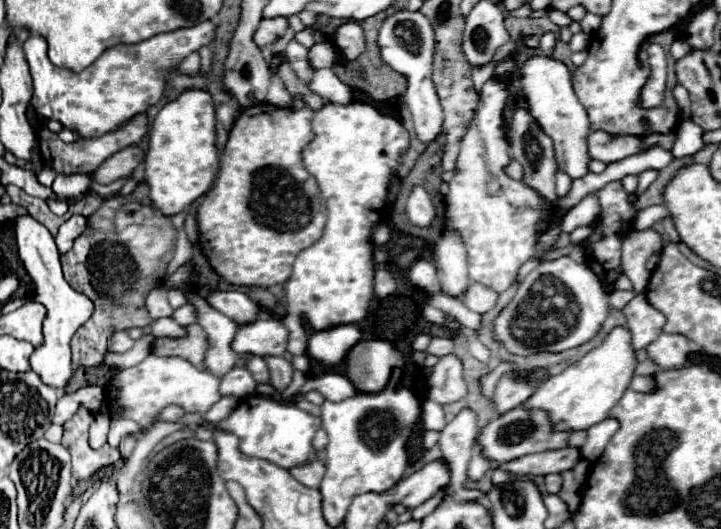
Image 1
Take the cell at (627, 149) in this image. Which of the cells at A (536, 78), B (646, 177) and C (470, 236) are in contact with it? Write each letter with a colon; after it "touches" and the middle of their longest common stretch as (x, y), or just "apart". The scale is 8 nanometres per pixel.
A: touches (587, 146)
B: apart
C: touches (639, 152)

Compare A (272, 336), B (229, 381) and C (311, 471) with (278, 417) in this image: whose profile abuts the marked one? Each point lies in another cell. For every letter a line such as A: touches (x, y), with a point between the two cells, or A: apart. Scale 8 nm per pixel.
A: apart
B: touches (248, 395)
C: touches (303, 463)

